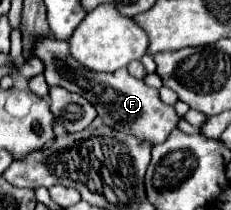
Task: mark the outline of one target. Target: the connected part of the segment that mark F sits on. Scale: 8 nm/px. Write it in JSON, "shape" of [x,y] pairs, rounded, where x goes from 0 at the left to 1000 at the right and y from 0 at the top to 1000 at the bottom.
{"shape":[[[234,176],[182,186],[147,224],[147,262],[173,271],[199,310],[190,357],[208,405],[251,405],[312,443],[355,452],[407,500],[407,519],[476,614],[528,624],[545,643],[580,643],[606,681],[649,681],[649,690],[701,681],[736,643],[736,624],[771,605],[788,567],[745,500],[693,481],[675,424],[641,414],[615,376],[571,367],[545,319],[494,348],[416,348],[329,300],[329,281],[312,281],[294,243],[294,195],[242,195]]]}

